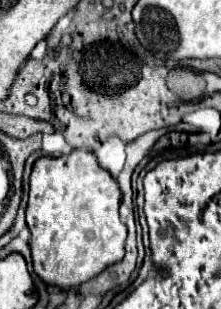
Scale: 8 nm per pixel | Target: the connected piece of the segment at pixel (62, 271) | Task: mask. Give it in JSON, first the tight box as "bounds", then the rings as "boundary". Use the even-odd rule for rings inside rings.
{"bounds":[26,150,126,290],"boundary":[[[74,150],[68,156],[42,156],[30,174],[30,198],[26,224],[30,228],[30,248],[34,272],[44,284],[68,290],[98,276],[106,266],[124,258],[126,226],[118,216],[120,188],[116,180],[100,168],[96,156]]]}

